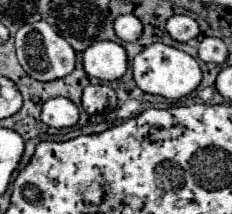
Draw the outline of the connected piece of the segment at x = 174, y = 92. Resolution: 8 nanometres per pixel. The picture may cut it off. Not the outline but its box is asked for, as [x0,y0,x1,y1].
[132,43,202,99]

